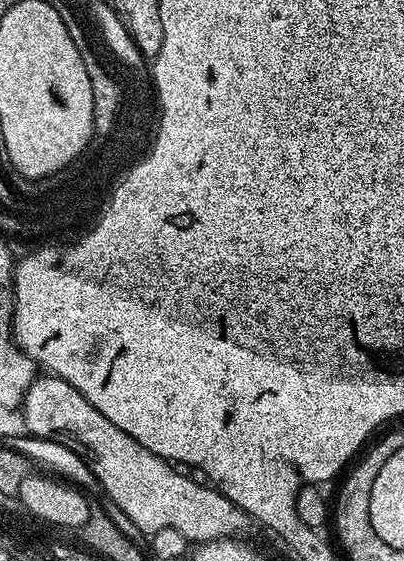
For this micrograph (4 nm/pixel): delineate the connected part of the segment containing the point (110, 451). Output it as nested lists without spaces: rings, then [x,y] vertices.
[[[37,376],[24,396],[23,413],[24,425],[28,428],[25,430],[31,436],[53,441],[62,447],[70,447],[70,451],[74,451],[88,464],[95,484],[104,488],[103,496],[122,507],[122,512],[130,518],[130,523],[134,523],[134,527],[138,527],[138,531],[145,535],[173,529],[179,531],[190,543],[203,543],[239,538],[247,531],[248,525],[250,526],[248,514],[243,513],[233,501],[226,499],[226,495],[222,495],[219,488],[203,480],[200,482],[187,477],[192,475],[181,471],[171,461],[163,461],[161,457],[154,455],[154,451],[146,451],[146,447],[142,447],[138,439],[130,439],[130,435],[122,431],[122,427],[114,427],[114,423],[110,423],[110,419],[106,419],[106,415],[102,415],[98,407],[91,405],[78,390],[70,387],[70,383],[60,377]]]

